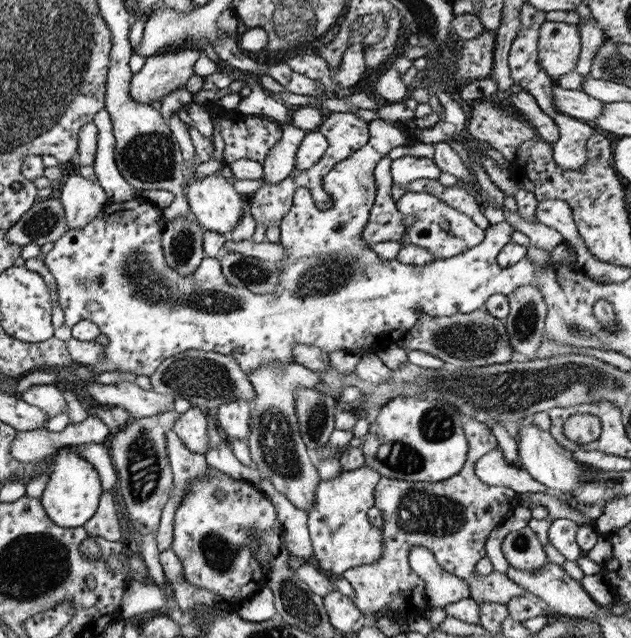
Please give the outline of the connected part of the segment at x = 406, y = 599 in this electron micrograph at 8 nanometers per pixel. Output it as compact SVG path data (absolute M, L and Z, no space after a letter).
M465 418L462 429L467 439L468 451L465 462L461 470L445 480L433 483L409 482L380 477L374 488L374 508L380 513L382 518L381 533L383 534L383 552L380 559L366 565L359 565L348 568L341 576L348 582L353 591L352 603L365 615L379 613L381 615L389 613L394 620L415 618L415 616L426 617L425 608L427 602L424 598L424 582L419 576L412 573L408 565L408 556L411 546L421 546L427 548L434 557L435 562L443 572L451 576L461 578L469 586L469 598L476 603L492 602L504 604L513 596L527 596L531 600L538 602L535 596L525 593L519 585L508 580L502 573L492 572L487 576L477 575L474 571L476 562L485 557L484 545L489 532L498 526L513 507L519 505L520 498L511 488L496 487L483 484L473 473L473 464L483 454L489 450L497 448L496 438L492 435L490 427L472 418Z

